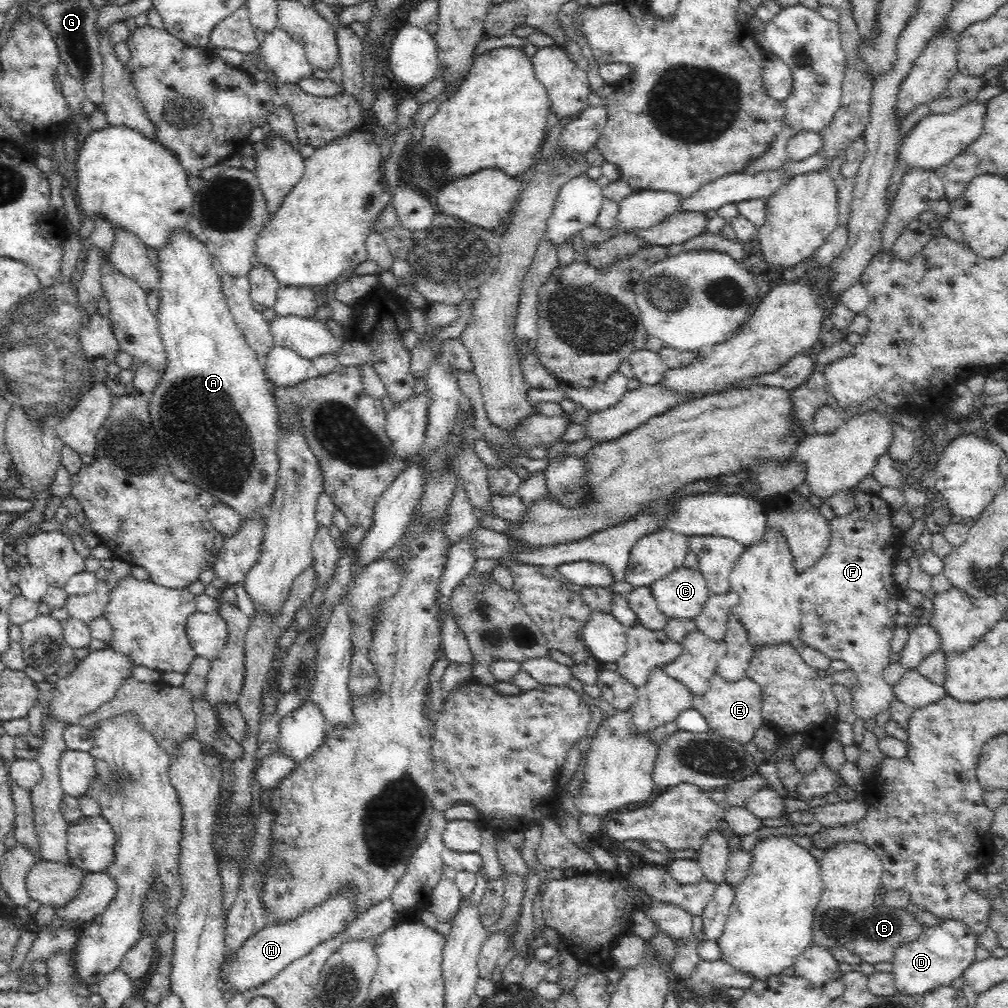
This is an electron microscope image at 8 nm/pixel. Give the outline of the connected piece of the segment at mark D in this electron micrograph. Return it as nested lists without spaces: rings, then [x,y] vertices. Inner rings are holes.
[[[943,920],[932,927],[922,928],[918,938],[900,945],[893,954],[892,972],[896,991],[904,996],[924,995],[942,986],[949,986],[979,958],[977,937],[974,931],[961,920]]]

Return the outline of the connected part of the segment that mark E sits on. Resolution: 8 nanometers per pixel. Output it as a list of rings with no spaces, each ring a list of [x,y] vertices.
[[[715,672],[710,678],[710,690],[702,696],[693,695],[693,707],[704,717],[709,730],[740,744],[748,744],[762,726],[761,688],[745,675],[737,681],[726,681]]]

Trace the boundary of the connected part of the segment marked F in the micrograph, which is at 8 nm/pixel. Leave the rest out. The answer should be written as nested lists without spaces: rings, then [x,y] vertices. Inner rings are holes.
[[[858,486],[852,490],[852,497],[856,502],[854,508],[850,513],[829,521],[831,534],[828,548],[814,566],[807,568],[799,576],[805,586],[798,598],[801,602],[798,606],[801,612],[799,638],[811,648],[820,650],[831,661],[844,660],[856,672],[859,683],[852,689],[852,712],[857,718],[868,720],[889,712],[890,703],[895,699],[893,687],[883,678],[883,671],[890,664],[890,641],[897,627],[894,616],[898,614],[898,600],[902,598],[902,590],[900,587],[896,588],[892,578],[892,562],[896,562],[892,556],[896,552],[894,548],[896,540],[899,540],[900,530],[894,530],[893,511],[882,498],[877,494],[866,493]]]

